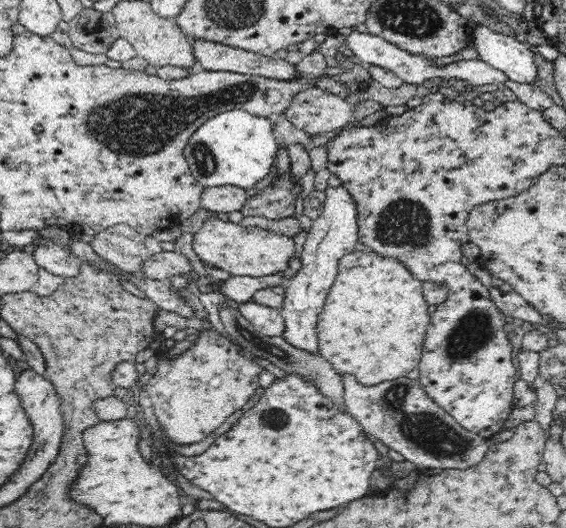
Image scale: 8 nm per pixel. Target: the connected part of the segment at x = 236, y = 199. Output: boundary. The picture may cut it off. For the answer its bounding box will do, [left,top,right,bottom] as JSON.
[200,186,247,214]

